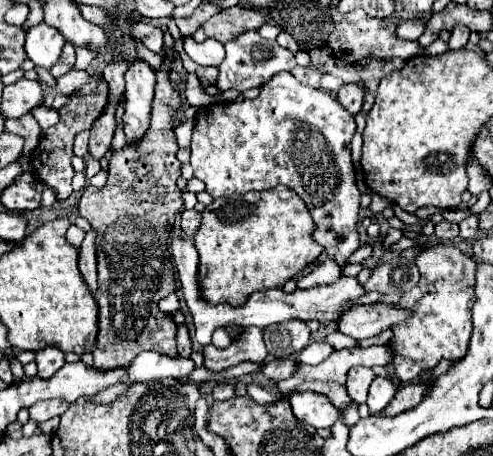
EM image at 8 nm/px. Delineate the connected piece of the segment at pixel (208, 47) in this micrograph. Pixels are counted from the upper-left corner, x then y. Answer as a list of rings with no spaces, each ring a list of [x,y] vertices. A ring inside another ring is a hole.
[[[185,37],[183,49],[199,65],[213,65],[213,67],[217,67],[225,59],[225,47],[217,39],[205,39],[205,43],[197,43],[191,37]]]

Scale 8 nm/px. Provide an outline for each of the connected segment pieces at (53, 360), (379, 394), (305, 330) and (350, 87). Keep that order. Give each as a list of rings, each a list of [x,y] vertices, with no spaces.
[[[45,347],[35,355],[35,363],[39,369],[39,377],[49,379],[49,377],[53,377],[55,371],[59,371],[65,365],[63,351],[57,347]]]
[[[375,377],[375,381],[369,387],[369,397],[367,397],[367,405],[369,405],[371,413],[373,415],[381,413],[393,401],[395,391],[397,391],[397,387],[389,379]]]
[[[287,321],[287,323],[281,323],[281,325],[271,325],[265,331],[289,331],[291,349],[295,353],[305,349],[309,345],[309,339],[311,339],[311,333],[309,333],[309,327],[305,325],[305,321]]]
[[[347,83],[347,85],[343,85],[341,89],[339,89],[339,93],[337,93],[337,101],[349,111],[349,113],[359,113],[361,111],[361,105],[363,105],[363,95],[365,91],[363,91],[363,87],[361,85],[357,85],[357,83]]]

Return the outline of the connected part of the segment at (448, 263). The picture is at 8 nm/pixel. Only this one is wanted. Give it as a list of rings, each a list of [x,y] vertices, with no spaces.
[[[453,245],[427,247],[415,259],[421,281],[401,297],[399,305],[413,309],[413,317],[393,325],[393,367],[401,383],[415,381],[421,373],[435,369],[441,359],[461,361],[469,349],[471,333],[471,307],[475,301],[475,261]]]

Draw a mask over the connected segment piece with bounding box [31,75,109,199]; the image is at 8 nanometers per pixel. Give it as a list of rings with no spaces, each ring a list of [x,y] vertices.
[[[93,75],[91,81],[89,81],[87,85],[83,85],[79,91],[75,91],[75,93],[69,97],[67,105],[63,105],[63,107],[59,109],[61,121],[59,121],[55,127],[51,127],[51,129],[47,129],[47,131],[41,133],[41,141],[39,141],[37,149],[31,153],[33,171],[37,173],[37,177],[39,177],[43,183],[47,183],[49,187],[55,189],[55,193],[57,193],[59,199],[67,199],[67,197],[73,193],[73,189],[71,189],[71,179],[73,179],[75,171],[73,171],[73,167],[71,167],[71,157],[69,157],[69,153],[73,151],[73,139],[75,139],[75,135],[77,135],[79,131],[91,129],[91,125],[93,125],[93,123],[97,121],[97,117],[103,113],[103,109],[105,109],[105,105],[107,105],[107,91],[109,91],[109,89],[107,89],[105,79],[103,79],[101,75]]]

